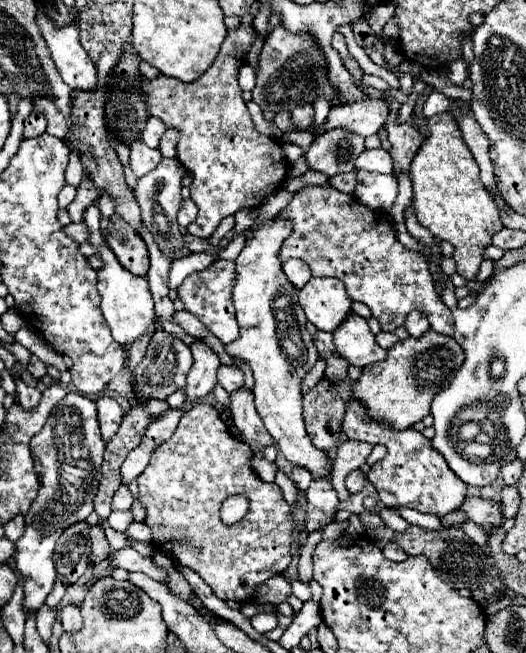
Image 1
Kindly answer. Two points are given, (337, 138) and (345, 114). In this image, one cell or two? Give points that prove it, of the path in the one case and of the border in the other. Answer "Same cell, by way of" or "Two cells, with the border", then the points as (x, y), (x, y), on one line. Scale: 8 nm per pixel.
Two cells, with the border (319, 134), (323, 134), (323, 132), (326, 131), (332, 131), (332, 129), (344, 128), (346, 131), (354, 132), (356, 135), (365, 138)

